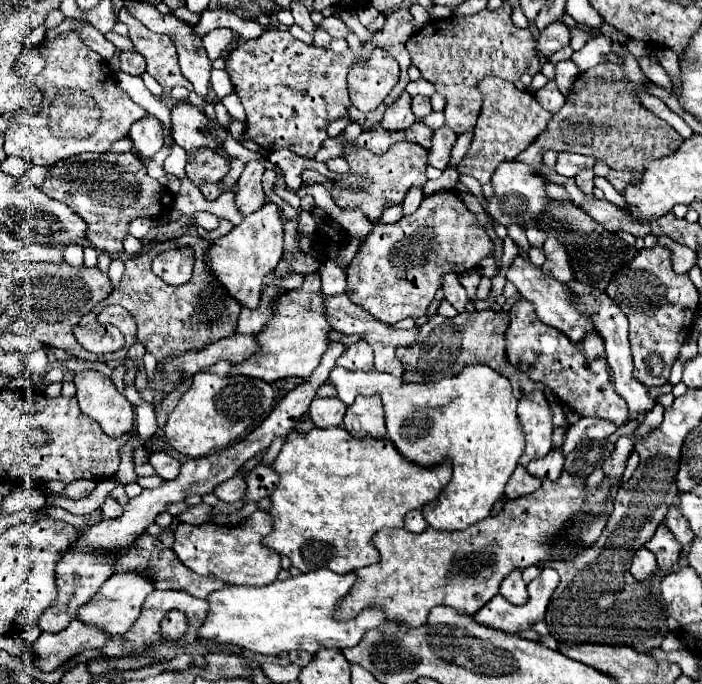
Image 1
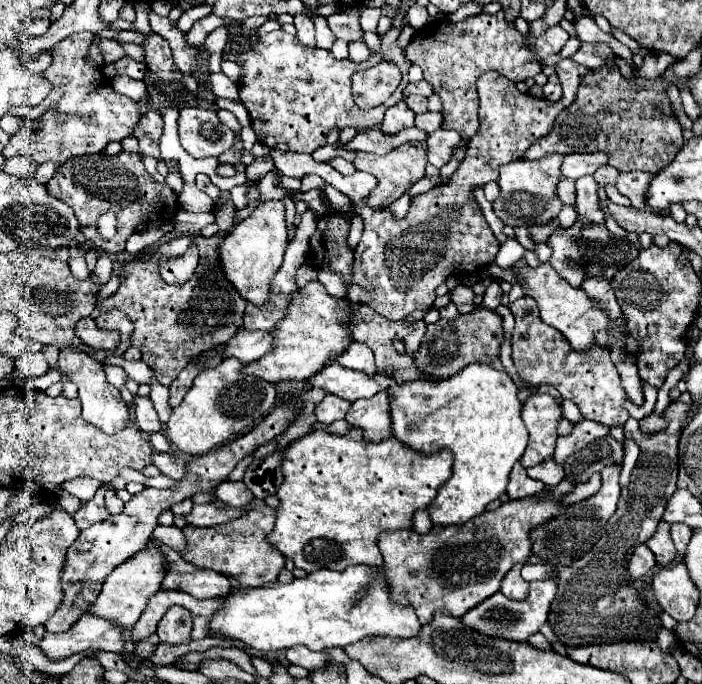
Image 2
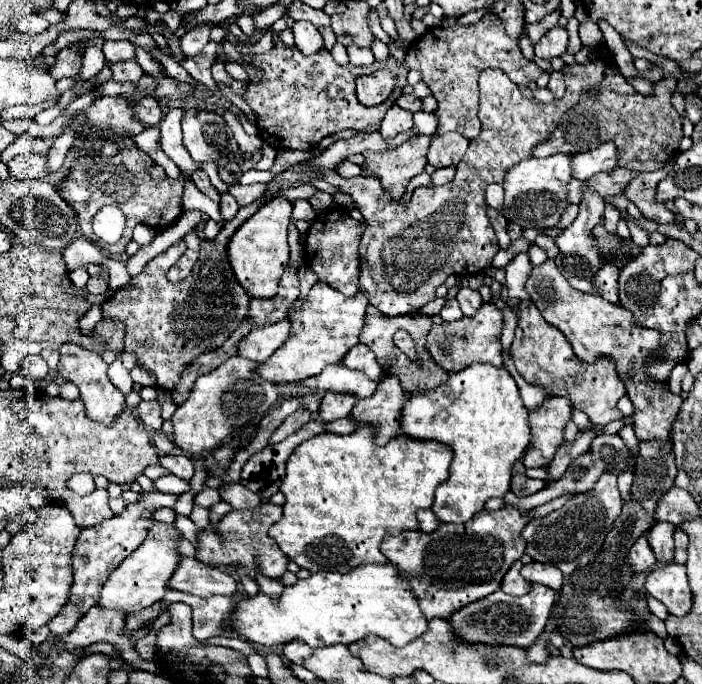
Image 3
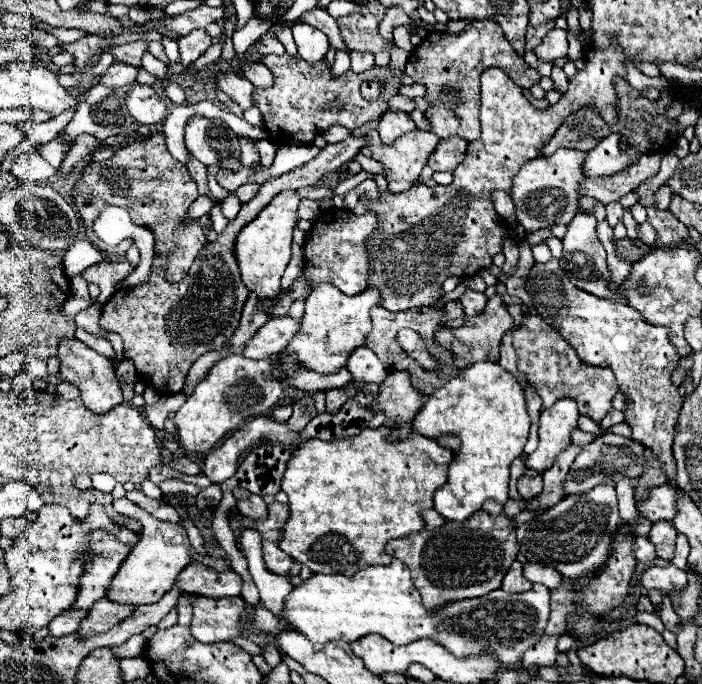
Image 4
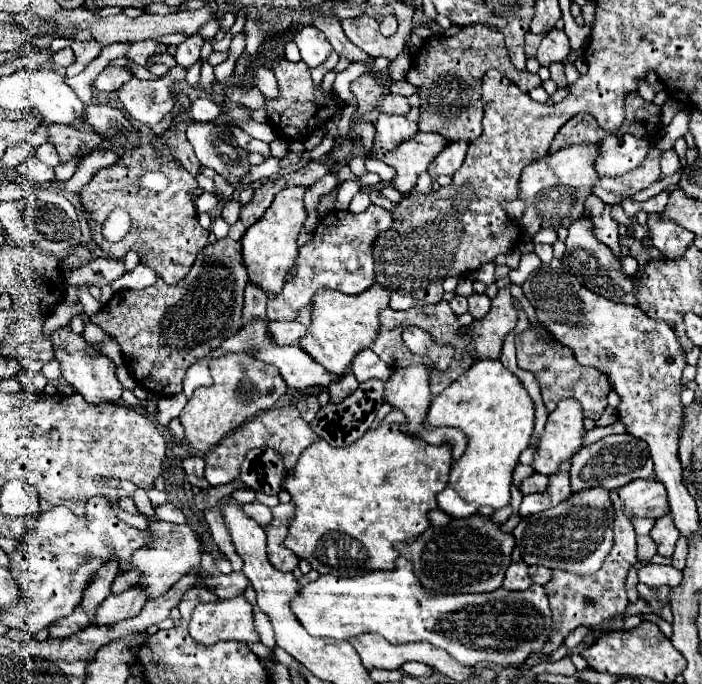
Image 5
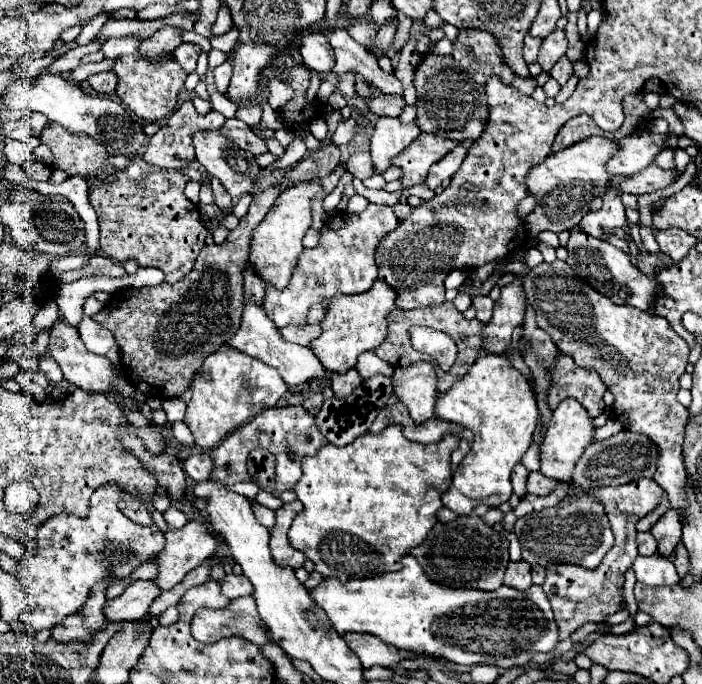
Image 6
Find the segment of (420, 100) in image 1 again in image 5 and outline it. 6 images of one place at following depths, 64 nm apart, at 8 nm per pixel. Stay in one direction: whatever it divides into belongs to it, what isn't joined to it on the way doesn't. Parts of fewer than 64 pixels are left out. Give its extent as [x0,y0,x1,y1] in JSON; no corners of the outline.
[378,94,410,114]

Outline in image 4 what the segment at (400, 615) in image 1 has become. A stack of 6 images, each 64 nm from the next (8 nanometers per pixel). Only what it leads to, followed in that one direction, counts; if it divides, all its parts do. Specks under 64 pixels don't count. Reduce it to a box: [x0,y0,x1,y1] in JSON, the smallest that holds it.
[386,512,518,608]

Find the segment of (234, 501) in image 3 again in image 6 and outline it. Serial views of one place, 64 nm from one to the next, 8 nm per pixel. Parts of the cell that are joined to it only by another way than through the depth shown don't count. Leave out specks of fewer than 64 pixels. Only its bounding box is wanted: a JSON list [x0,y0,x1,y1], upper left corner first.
[252,502,276,528]

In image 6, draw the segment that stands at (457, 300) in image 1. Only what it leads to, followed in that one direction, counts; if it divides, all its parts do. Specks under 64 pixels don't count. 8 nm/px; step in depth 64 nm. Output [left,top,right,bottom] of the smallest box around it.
[472,296,494,324]

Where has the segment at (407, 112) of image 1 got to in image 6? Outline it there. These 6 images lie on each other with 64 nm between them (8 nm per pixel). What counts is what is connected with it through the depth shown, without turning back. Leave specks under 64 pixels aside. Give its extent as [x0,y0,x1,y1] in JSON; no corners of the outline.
[370,118,420,172]

